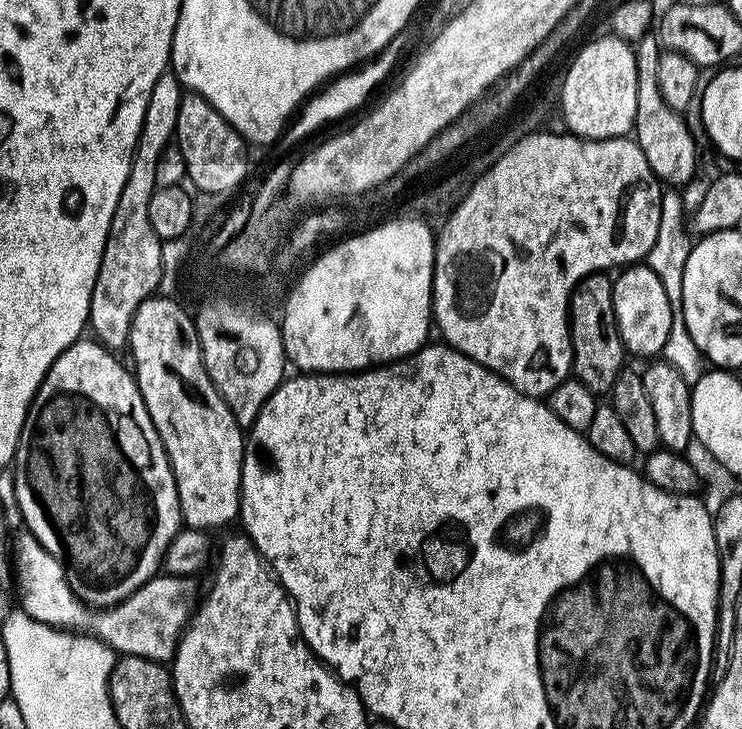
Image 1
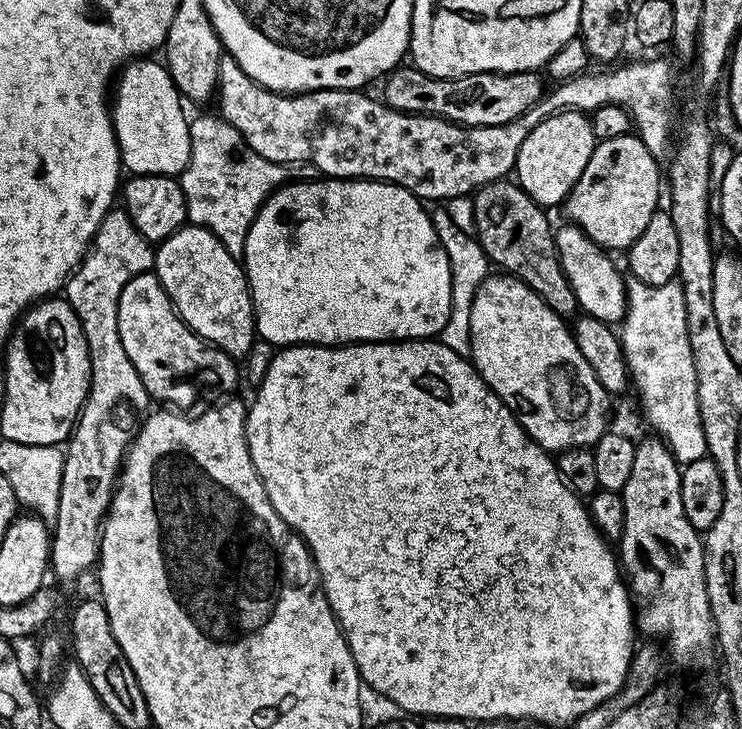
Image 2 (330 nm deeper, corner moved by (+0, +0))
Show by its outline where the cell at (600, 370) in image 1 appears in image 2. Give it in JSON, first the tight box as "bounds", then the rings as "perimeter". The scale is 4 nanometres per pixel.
{"bounds":[472,178,578,318],"perimeter":[[[505,178],[495,180],[492,184],[484,184],[476,189],[472,200],[472,224],[474,235],[480,241],[480,249],[488,255],[489,261],[493,265],[496,264],[497,269],[503,270],[505,273],[511,274],[520,280],[530,290],[534,290],[534,294],[538,294],[550,307],[553,308],[562,317],[572,318],[577,315],[578,305],[574,290],[568,285],[566,274],[560,265],[560,259],[556,253],[556,237],[554,235],[553,225],[548,225],[548,216],[541,205],[525,194],[524,189],[519,183],[513,182],[511,179]]]}

